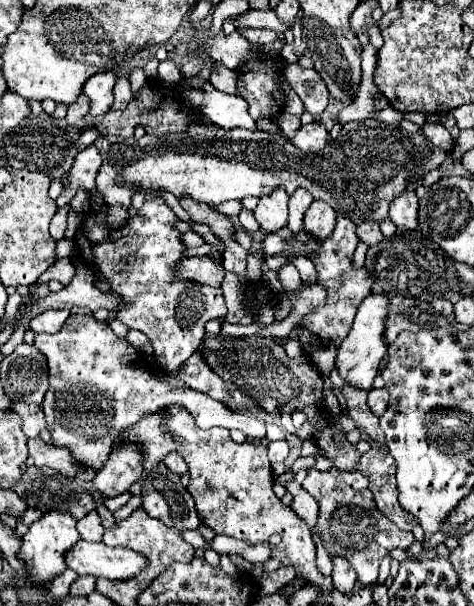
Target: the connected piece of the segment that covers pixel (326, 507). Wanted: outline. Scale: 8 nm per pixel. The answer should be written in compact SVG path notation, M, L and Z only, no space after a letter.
M309 469L309 475L303 481L303 489L309 491L319 503L319 519L313 529L321 537L325 551L329 555L343 557L357 571L357 581L361 585L373 585L377 581L377 571L381 559L393 549L407 549L415 537L409 531L401 531L395 523L377 511L373 495L367 487L365 475L359 471L317 471Z

